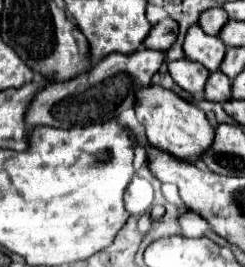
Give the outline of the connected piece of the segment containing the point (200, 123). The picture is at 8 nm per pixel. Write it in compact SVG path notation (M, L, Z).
M148 86L136 92L136 118L146 128L146 138L154 148L170 152L186 162L196 162L202 152L206 152L214 140L214 126L208 122L206 114L194 104L186 102L172 90L162 86Z

